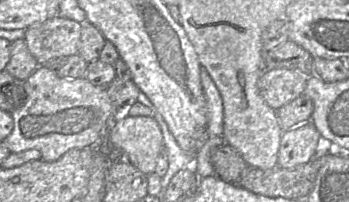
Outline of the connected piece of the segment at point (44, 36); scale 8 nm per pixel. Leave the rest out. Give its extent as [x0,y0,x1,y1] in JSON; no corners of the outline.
[25,16,81,65]

